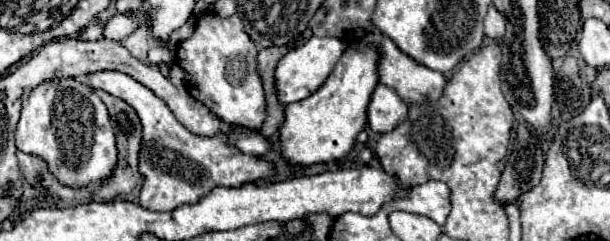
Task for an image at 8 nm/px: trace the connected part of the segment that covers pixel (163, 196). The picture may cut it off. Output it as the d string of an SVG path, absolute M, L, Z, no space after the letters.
M94 72L90 74L90 86L102 88L108 94L130 104L142 122L138 168L144 178L140 190L140 206L146 210L176 210L182 204L196 204L216 186L240 188L256 180L268 180L276 174L272 162L258 156L242 154L236 146L230 144L224 132L218 132L214 136L198 136L190 132L176 120L176 116L162 98L158 98L150 88L146 88L132 76L126 76L124 72Z

